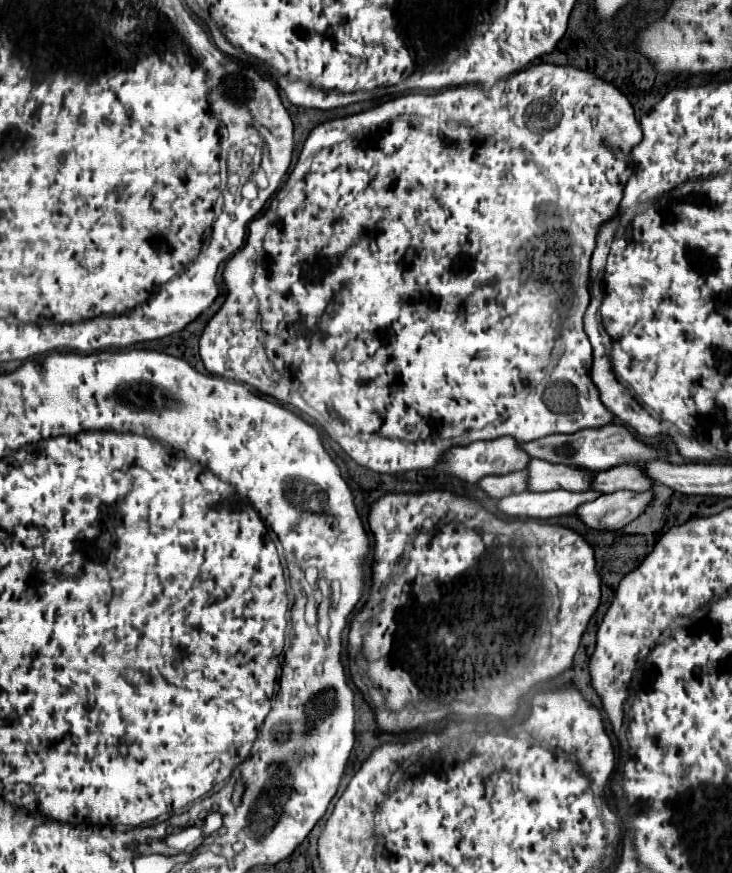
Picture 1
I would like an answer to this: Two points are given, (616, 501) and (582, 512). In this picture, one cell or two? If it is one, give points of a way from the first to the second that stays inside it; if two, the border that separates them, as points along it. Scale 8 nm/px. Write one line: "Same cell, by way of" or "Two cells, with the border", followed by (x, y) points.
Same cell, by way of (599, 510)

